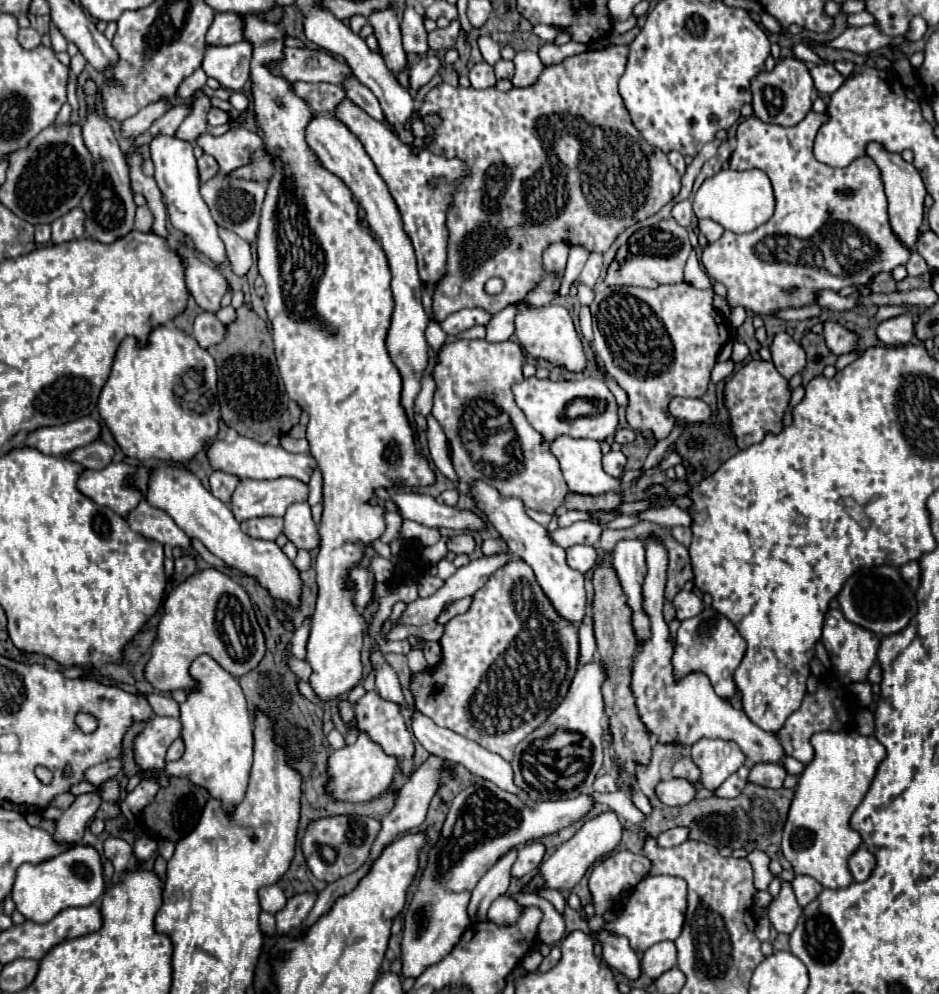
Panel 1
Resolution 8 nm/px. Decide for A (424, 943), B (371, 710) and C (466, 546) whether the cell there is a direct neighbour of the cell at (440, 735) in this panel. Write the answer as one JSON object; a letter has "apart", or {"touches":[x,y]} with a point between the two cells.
{"A":{"touches":[507,791]},"B":{"touches":[411,734]},"C":"apart"}

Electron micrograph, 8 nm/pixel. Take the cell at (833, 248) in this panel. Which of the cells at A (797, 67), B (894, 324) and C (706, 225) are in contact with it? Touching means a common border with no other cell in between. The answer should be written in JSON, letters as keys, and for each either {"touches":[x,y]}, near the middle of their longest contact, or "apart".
{"A":{"touches":[781,124]},"B":"apart","C":{"touches":[718,238]}}

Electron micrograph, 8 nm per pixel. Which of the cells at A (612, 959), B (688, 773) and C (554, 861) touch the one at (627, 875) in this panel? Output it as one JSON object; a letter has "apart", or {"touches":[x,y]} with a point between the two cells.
{"A":{"touches":[600,941]},"B":"apart","C":{"touches":[600,858]}}

